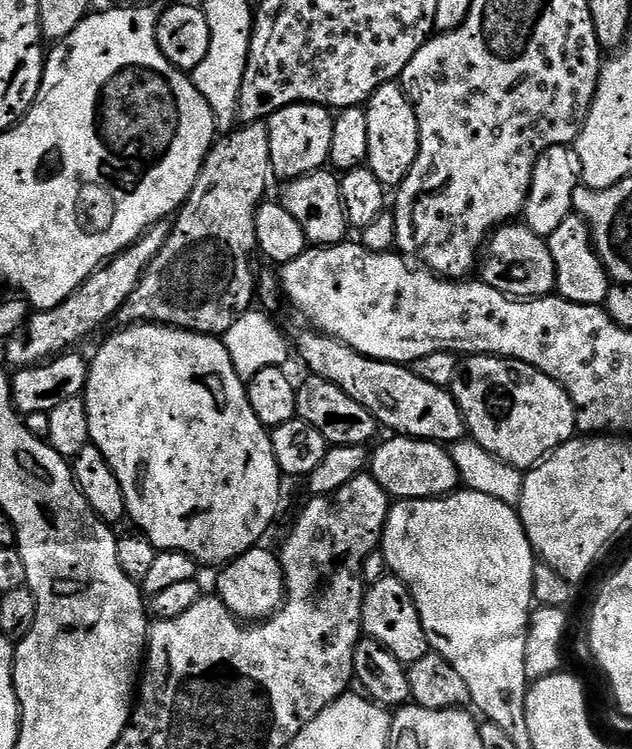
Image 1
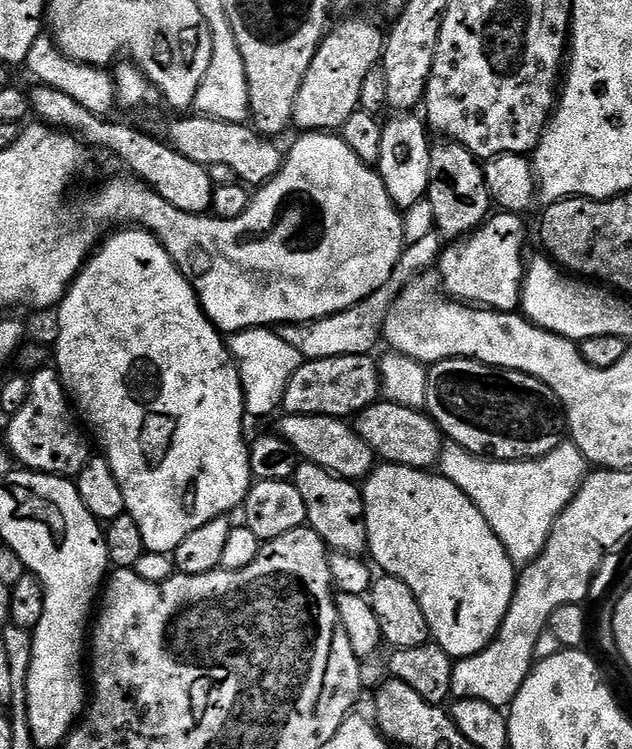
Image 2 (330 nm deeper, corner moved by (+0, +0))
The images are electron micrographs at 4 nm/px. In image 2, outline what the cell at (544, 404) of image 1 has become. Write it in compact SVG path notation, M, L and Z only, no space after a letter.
M443 360L428 368L426 411L457 449L490 460L536 460L550 454L565 439L566 421L560 399L538 378L492 368L476 360Z

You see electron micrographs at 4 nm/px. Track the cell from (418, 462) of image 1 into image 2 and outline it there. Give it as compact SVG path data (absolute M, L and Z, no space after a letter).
M281 415L278 434L295 450L301 461L322 466L322 470L330 470L343 480L363 481L371 476L377 463L376 453L362 442L351 423L338 416L291 416Z

